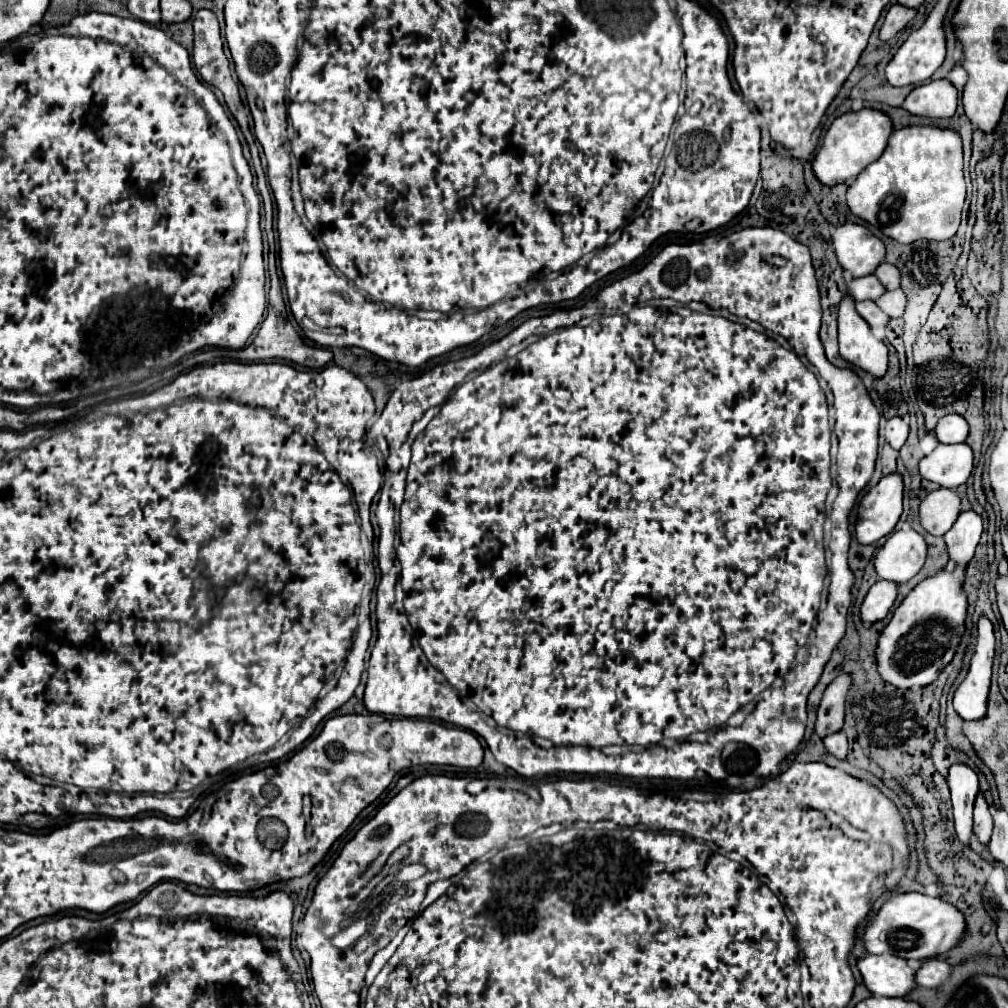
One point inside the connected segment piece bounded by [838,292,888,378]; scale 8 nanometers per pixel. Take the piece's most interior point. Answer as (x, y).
(857, 344)

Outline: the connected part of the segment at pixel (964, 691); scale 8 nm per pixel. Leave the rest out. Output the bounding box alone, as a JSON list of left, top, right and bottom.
[954,618,994,720]

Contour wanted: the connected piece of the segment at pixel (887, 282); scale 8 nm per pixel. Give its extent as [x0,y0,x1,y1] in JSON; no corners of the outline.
[874,262,900,290]

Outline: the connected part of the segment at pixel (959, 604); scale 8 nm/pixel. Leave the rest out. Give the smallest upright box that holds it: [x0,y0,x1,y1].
[876,568,968,688]

